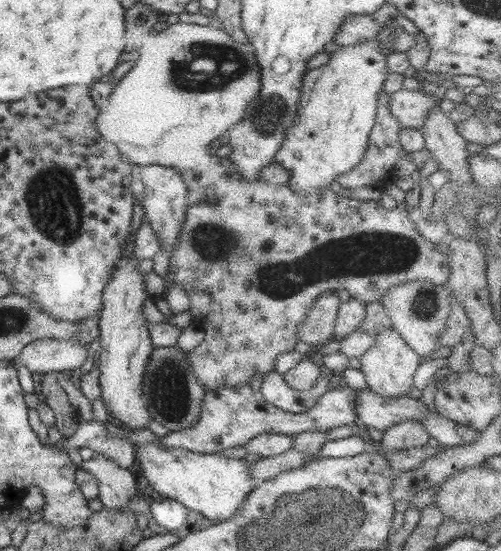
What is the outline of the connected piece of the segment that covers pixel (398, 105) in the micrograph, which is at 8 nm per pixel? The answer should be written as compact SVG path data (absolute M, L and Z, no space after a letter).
M400 89L391 93L391 114L403 128L421 130L431 109L437 106L436 99L421 90Z

